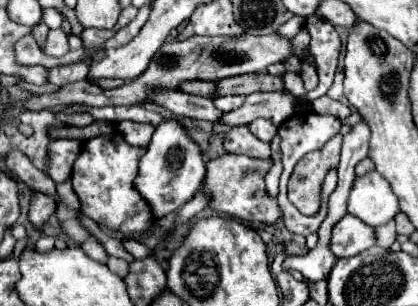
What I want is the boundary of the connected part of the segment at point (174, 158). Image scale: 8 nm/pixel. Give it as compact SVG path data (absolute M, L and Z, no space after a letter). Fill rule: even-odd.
M164 118L150 140L146 154L140 160L134 188L152 206L154 216L162 218L180 208L182 204L186 204L196 194L196 190L204 182L204 174L206 174L206 164L202 160L200 144L190 138L188 130L182 126L178 118Z

